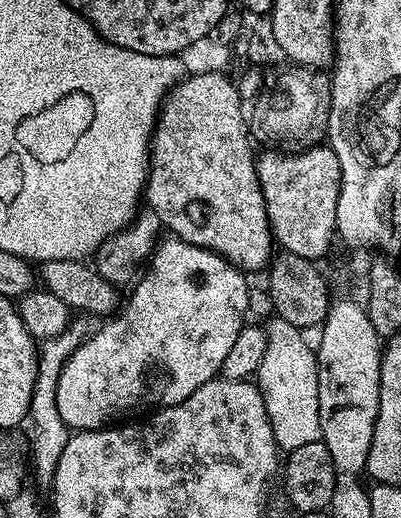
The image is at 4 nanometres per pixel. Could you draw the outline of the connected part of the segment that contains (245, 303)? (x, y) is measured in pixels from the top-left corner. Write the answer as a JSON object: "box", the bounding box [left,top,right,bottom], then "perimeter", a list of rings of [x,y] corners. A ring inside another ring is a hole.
{"box":[56,235,250,429],"perimeter":[[[173,235],[159,240],[130,298],[127,301],[125,298],[118,312],[93,330],[60,371],[56,407],[68,429],[101,429],[107,423],[121,422],[125,413],[134,413],[137,409],[184,403],[196,387],[204,387],[204,383],[219,376],[222,363],[232,351],[232,343],[238,335],[238,313],[250,305],[246,277],[243,270],[212,251],[184,243]]]}

